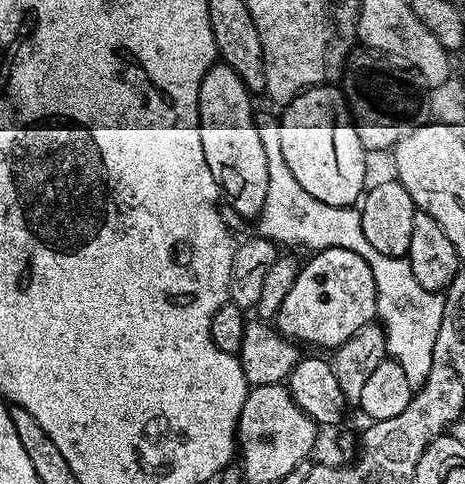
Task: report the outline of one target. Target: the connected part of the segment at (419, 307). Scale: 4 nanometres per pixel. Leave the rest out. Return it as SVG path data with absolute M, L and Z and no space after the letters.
M260 111L255 117L257 134L261 134L265 158L269 162L266 235L279 246L288 244L291 248L311 248L315 252L324 252L326 248L353 250L353 254L361 254L361 258L369 262L375 283L375 311L387 336L387 355L397 361L401 370L405 370L409 386L417 390L425 378L429 378L429 366L433 366L433 342L437 342L437 330L441 330L443 296L425 290L425 286L413 278L413 266L406 258L380 254L369 243L369 238L365 238L365 230L361 230L358 207L329 206L329 202L317 202L313 194L306 192L305 186L293 178L293 170L289 170L285 154L281 154L279 121L280 117L271 112Z

